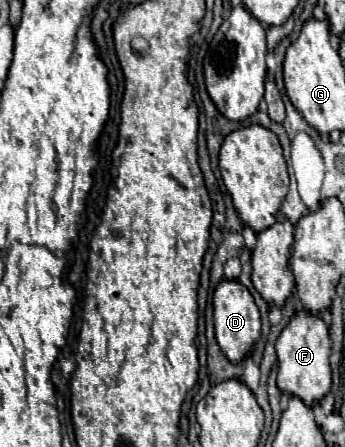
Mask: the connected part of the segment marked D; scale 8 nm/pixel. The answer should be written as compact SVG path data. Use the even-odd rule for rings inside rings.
M223 280L215 290L213 306L215 306L213 318L215 318L217 344L231 364L239 364L253 352L261 336L261 320L259 320L259 310L255 306L255 300L243 284L235 280Z

